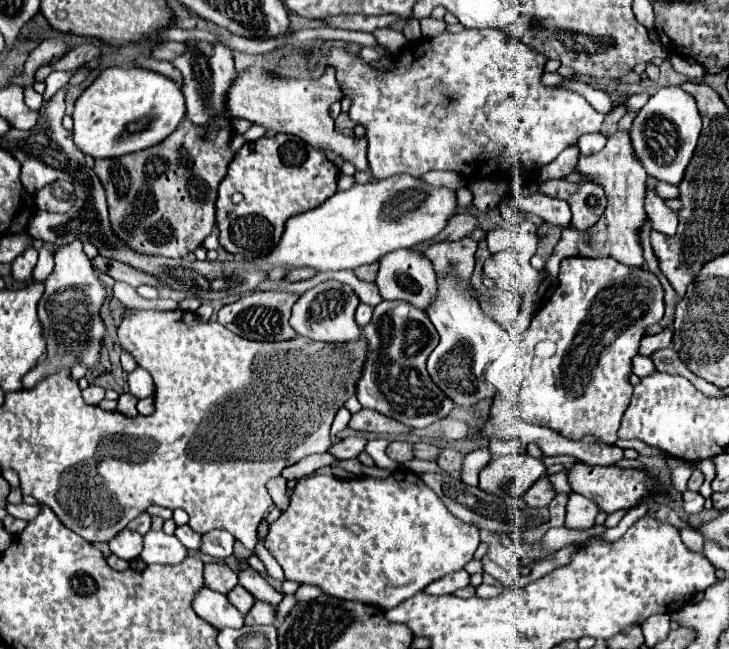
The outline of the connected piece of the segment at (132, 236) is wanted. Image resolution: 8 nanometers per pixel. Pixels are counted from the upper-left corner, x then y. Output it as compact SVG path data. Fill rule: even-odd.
M217 115L209 127L199 127L187 117L179 123L179 127L161 143L123 155L117 159L97 159L95 173L99 175L109 203L109 219L115 235L135 253L141 255L159 255L171 259L183 259L195 249L203 247L203 241L211 235L215 227L215 201L217 201L217 187L227 173L229 163L235 157L231 149L233 141L233 127L225 115Z

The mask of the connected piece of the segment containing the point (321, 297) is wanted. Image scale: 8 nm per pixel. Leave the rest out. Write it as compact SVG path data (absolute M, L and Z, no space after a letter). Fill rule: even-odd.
M323 281L317 287L305 291L293 305L291 327L297 331L297 335L309 337L311 341L351 343L361 337L361 327L355 323L357 305L359 297L349 285L343 285L339 281Z

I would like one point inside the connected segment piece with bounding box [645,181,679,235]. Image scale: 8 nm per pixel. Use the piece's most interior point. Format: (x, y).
(664, 220)

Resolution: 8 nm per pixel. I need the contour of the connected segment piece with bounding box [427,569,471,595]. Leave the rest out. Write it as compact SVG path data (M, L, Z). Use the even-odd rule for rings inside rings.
M461 569L461 571L455 571L451 575L445 575L443 579L437 579L435 583L431 583L431 587L427 587L427 593L431 593L431 595L449 595L457 589L467 587L469 579L471 579L471 575L465 569Z

